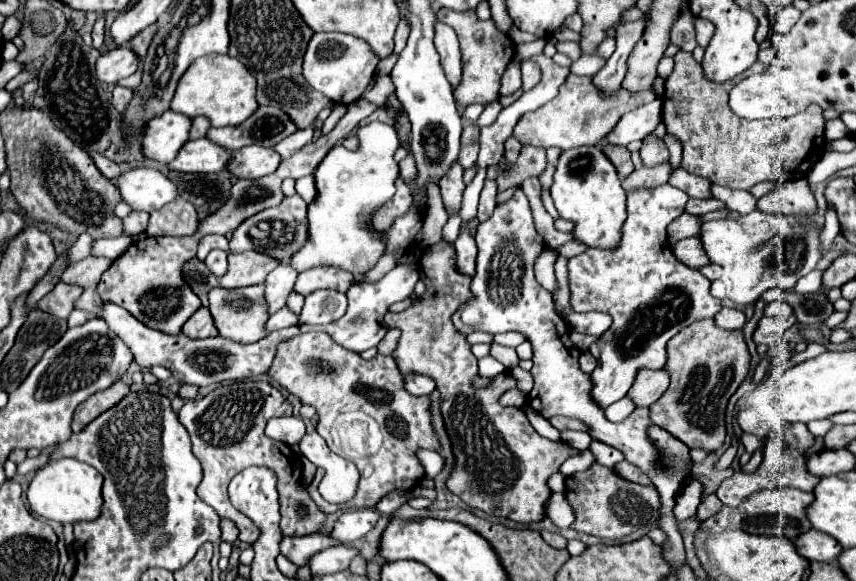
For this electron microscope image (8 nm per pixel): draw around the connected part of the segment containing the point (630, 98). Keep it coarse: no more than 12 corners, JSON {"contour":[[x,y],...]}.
{"contour":[[569,74],[551,102],[519,118],[523,146],[593,146],[651,91],[603,100]]}

